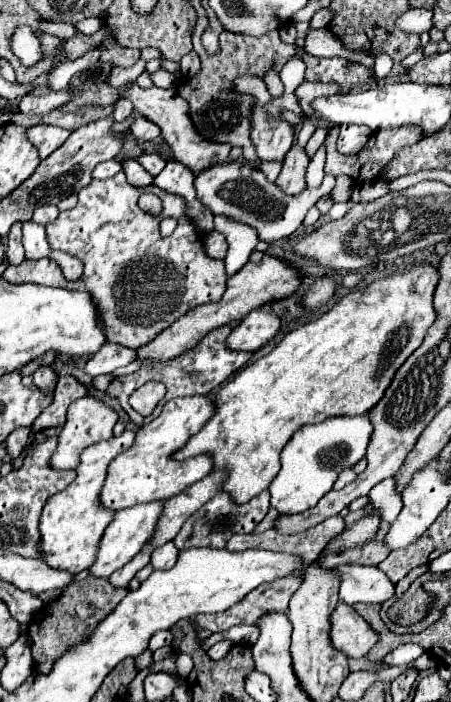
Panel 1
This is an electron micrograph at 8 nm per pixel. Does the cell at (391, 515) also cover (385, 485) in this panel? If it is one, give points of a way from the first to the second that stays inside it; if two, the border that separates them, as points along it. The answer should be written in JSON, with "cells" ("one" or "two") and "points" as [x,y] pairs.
{"cells":"one","points":[[388,500]]}

